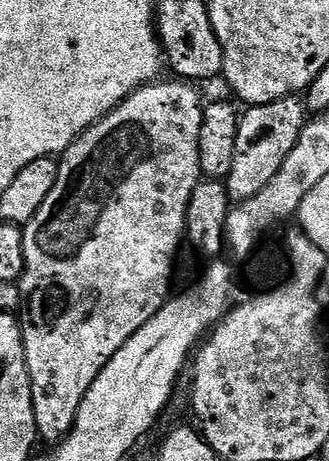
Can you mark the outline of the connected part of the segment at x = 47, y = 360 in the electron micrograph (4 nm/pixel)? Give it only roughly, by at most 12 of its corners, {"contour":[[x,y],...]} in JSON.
{"contour":[[198,87],[80,134],[23,226],[37,437],[171,297]]}

